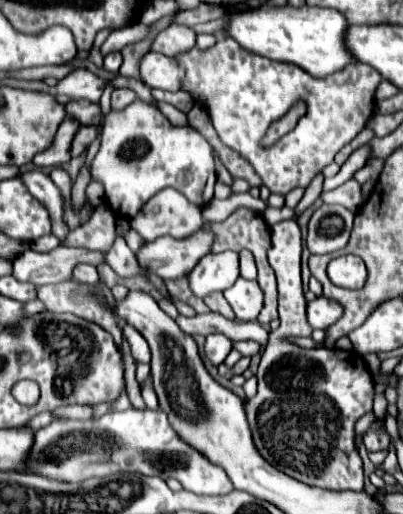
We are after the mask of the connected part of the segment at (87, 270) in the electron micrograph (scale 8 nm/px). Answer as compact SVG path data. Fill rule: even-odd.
M80 263L80 267L76 267L72 277L78 283L86 283L86 285L96 285L98 283L98 271L96 271L96 267L94 265L86 265L86 263Z

